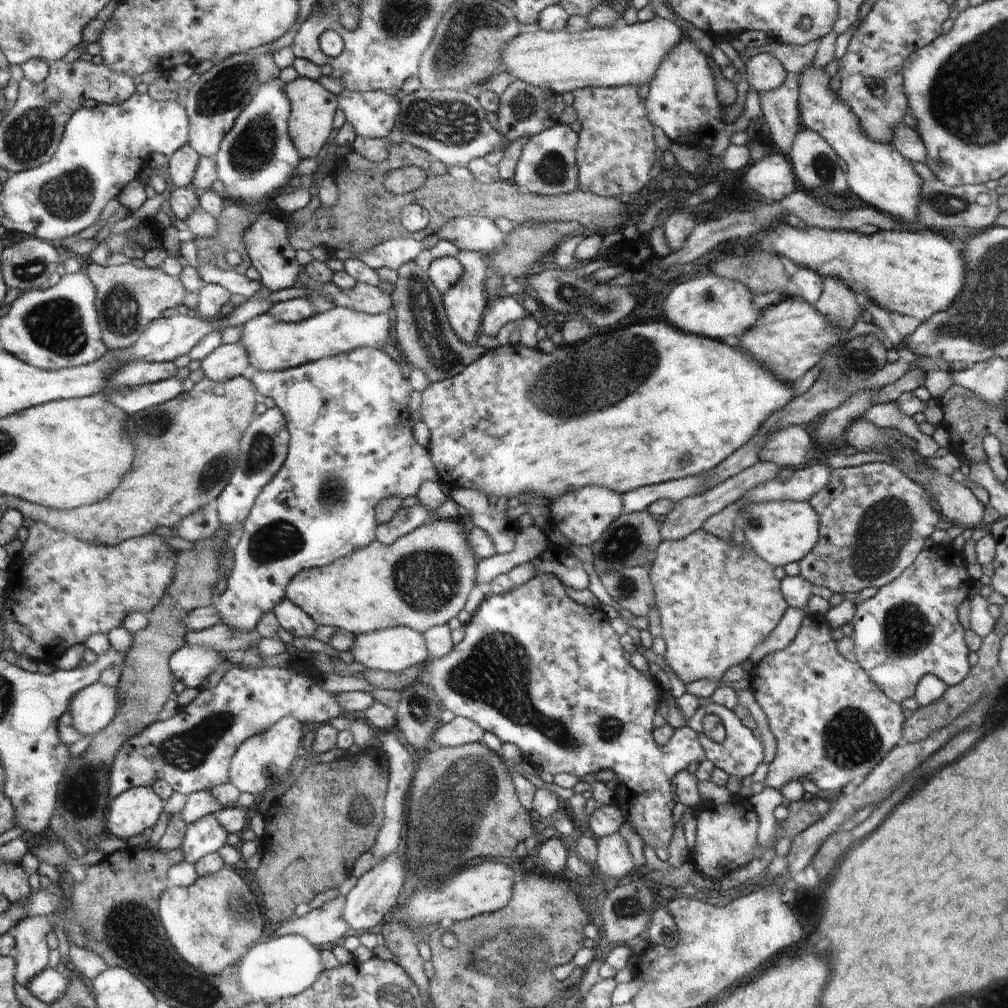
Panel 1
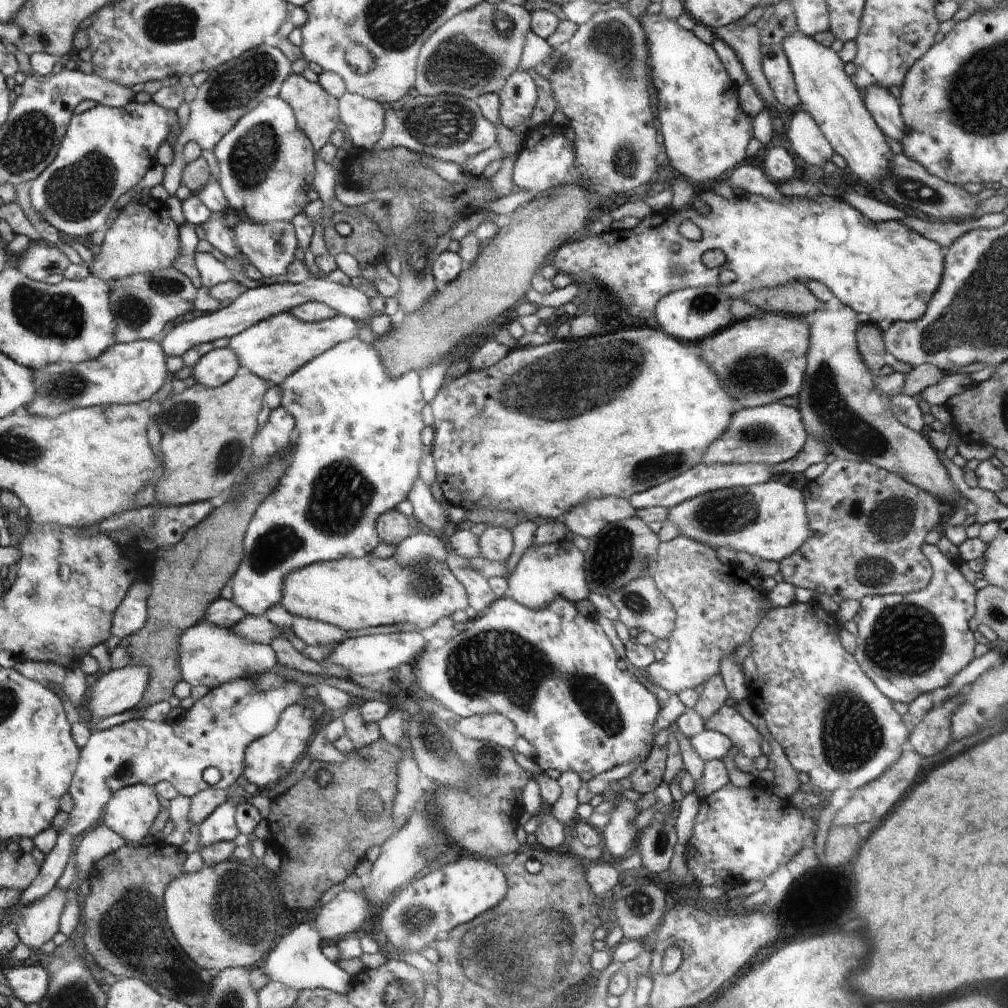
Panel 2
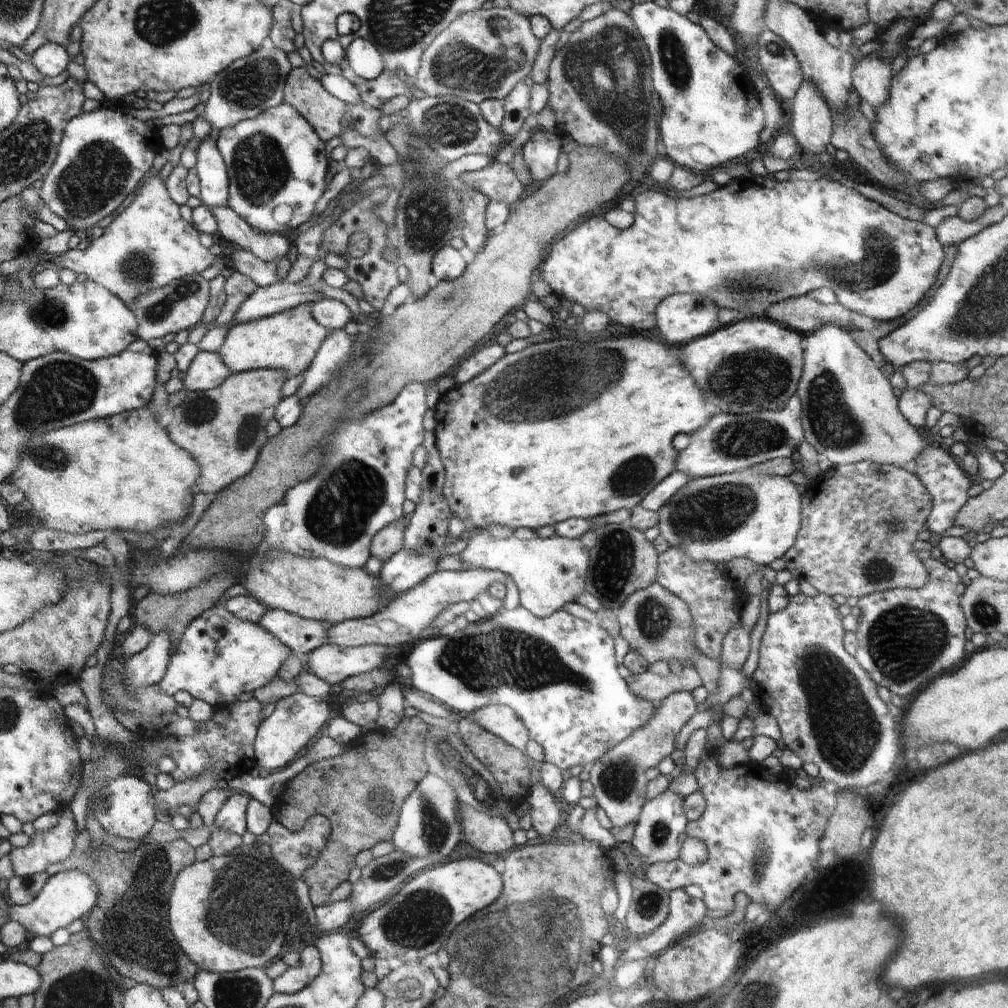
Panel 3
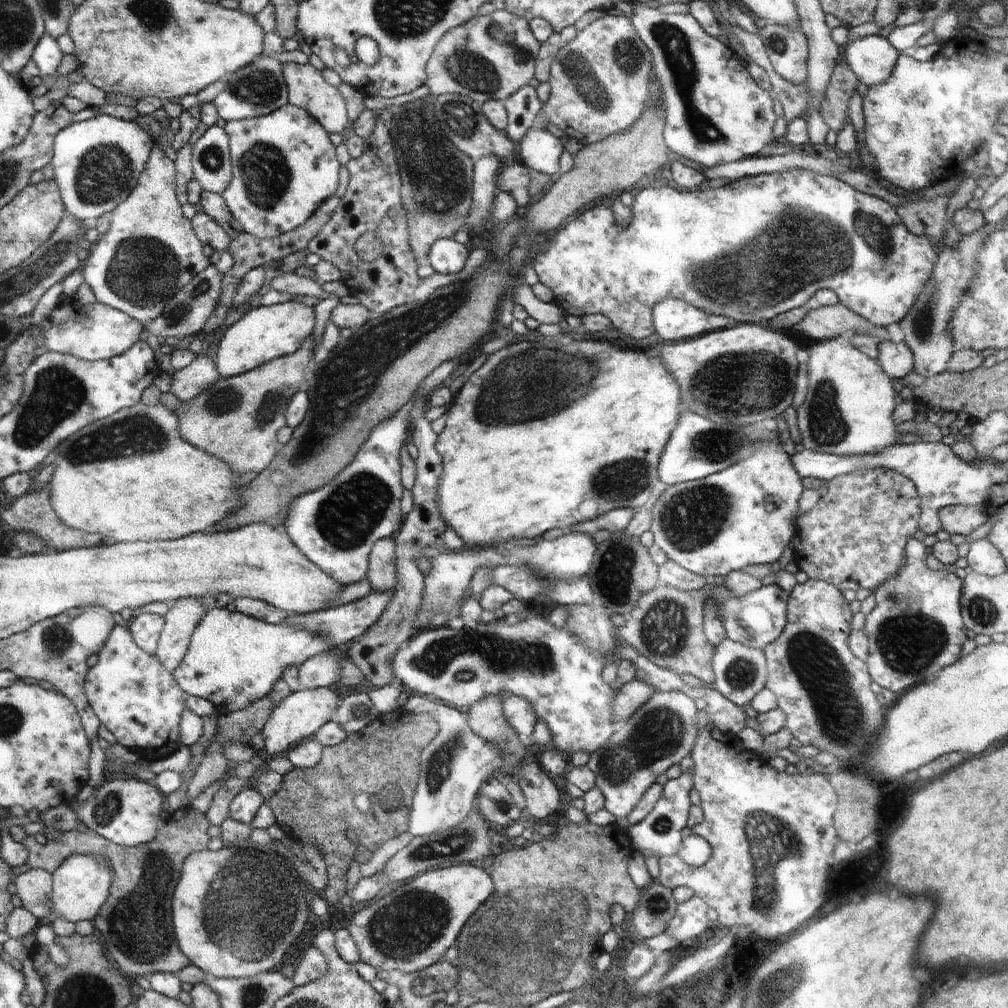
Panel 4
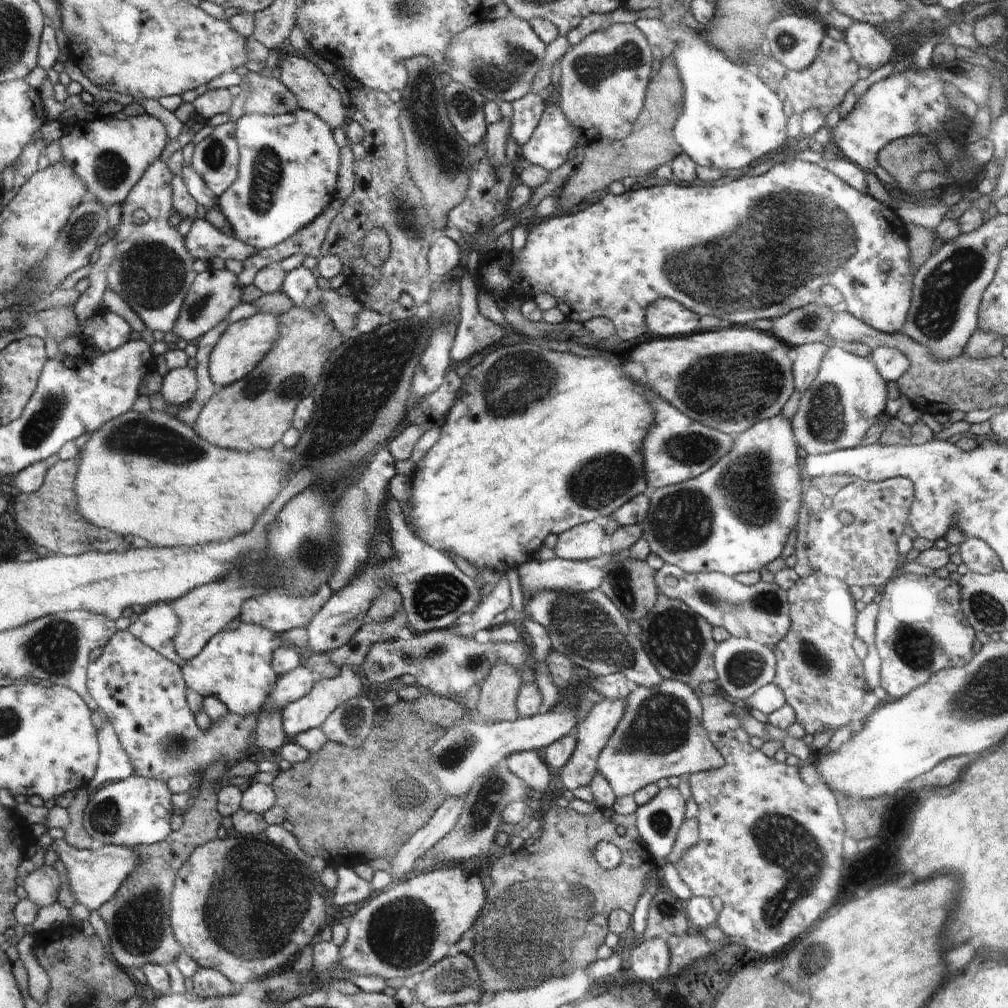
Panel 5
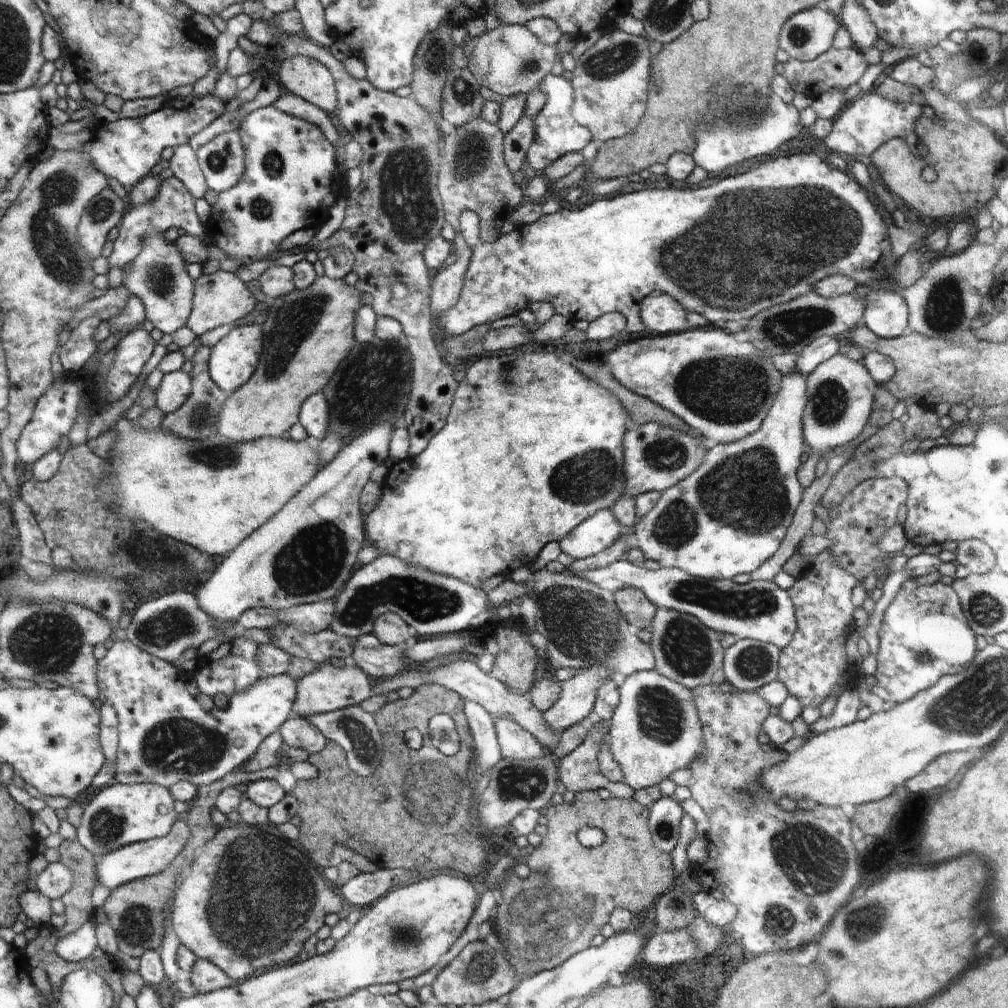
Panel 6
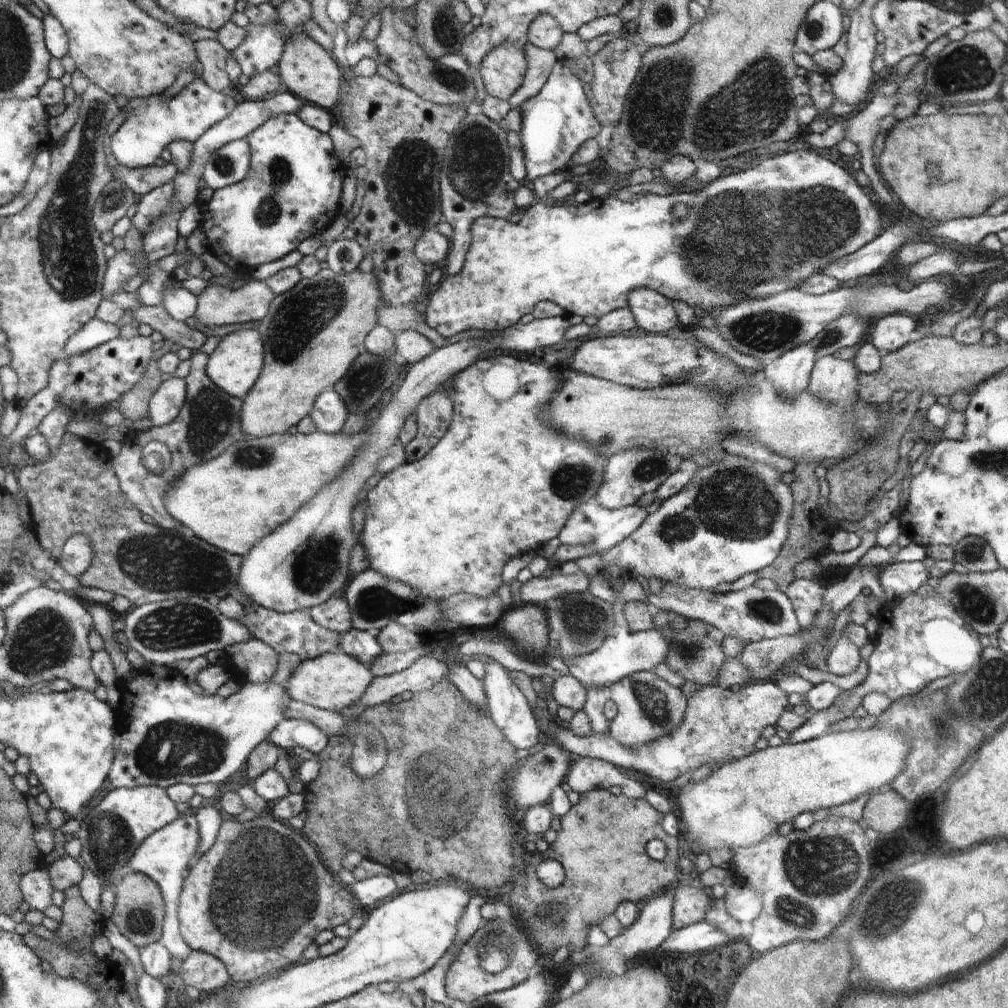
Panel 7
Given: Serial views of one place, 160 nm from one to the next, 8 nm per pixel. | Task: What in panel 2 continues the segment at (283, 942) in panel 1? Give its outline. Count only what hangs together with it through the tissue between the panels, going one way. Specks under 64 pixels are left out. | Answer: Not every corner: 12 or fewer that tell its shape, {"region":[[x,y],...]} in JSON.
{"region":[[301,922],[260,964],[270,981],[349,993],[354,978]]}

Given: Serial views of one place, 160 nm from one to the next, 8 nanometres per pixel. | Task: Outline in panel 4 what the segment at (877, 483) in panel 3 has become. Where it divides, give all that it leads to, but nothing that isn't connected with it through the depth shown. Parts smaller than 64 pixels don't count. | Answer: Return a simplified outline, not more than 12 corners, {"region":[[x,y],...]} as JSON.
{"region":[[895,470],[826,482],[793,561],[841,591],[905,565],[921,500]]}

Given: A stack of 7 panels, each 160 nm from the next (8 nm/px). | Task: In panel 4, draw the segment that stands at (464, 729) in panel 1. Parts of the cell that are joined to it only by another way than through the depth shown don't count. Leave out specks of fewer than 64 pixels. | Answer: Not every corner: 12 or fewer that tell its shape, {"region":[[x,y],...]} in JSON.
{"region":[[504,696],[503,713],[520,740],[530,746],[537,723],[532,705]]}

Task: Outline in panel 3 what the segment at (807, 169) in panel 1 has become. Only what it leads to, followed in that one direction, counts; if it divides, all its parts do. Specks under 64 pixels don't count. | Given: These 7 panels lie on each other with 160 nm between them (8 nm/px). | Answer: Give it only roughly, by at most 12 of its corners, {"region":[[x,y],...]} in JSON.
{"region":[[804,79],[792,104],[792,134],[824,153],[832,136],[830,104]]}

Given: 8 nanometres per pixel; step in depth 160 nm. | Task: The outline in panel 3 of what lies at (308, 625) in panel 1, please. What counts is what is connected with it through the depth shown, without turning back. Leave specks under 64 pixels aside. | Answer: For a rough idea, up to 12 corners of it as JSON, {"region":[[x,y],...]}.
{"region":[[434,571],[382,611],[332,625],[341,647],[410,647],[502,571]]}

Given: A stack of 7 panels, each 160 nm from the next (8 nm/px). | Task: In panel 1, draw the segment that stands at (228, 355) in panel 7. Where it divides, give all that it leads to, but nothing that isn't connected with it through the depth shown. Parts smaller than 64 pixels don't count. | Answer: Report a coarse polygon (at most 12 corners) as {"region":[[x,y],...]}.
{"region":[[388,312],[250,319],[250,366],[283,371],[393,341]]}

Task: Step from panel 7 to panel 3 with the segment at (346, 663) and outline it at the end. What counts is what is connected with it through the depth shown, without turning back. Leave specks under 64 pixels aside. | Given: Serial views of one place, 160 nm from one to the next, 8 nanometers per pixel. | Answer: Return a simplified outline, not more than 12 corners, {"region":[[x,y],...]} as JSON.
{"region":[[306,693],[280,699],[259,728],[259,769],[284,774],[330,716]]}

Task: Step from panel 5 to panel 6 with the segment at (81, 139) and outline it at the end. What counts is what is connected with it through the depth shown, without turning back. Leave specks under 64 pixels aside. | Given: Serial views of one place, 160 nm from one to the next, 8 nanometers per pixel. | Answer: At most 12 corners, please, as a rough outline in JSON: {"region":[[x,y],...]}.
{"region":[[187,97],[145,117],[101,121],[97,171],[129,188],[164,148],[189,143],[230,107]]}

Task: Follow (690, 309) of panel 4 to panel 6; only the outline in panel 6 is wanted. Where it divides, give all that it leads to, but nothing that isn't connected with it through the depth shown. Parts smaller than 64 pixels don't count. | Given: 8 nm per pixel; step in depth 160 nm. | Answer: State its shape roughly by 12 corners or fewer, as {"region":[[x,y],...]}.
{"region":[[666,294],[648,295],[644,328],[659,335],[684,331],[687,313]]}

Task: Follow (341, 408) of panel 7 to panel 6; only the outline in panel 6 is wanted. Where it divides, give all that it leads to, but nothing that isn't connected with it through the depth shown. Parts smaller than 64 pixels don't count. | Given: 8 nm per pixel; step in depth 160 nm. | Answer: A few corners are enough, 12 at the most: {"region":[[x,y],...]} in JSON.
{"region":[[323,391],[304,402],[299,422],[319,442],[329,432],[329,402]]}

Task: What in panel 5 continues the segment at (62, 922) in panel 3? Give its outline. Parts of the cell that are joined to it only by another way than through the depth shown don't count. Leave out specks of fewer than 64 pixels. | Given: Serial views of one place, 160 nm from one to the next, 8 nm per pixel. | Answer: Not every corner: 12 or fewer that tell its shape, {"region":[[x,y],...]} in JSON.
{"region":[[50,848],[66,867],[76,904],[98,910],[139,866],[134,848]]}

